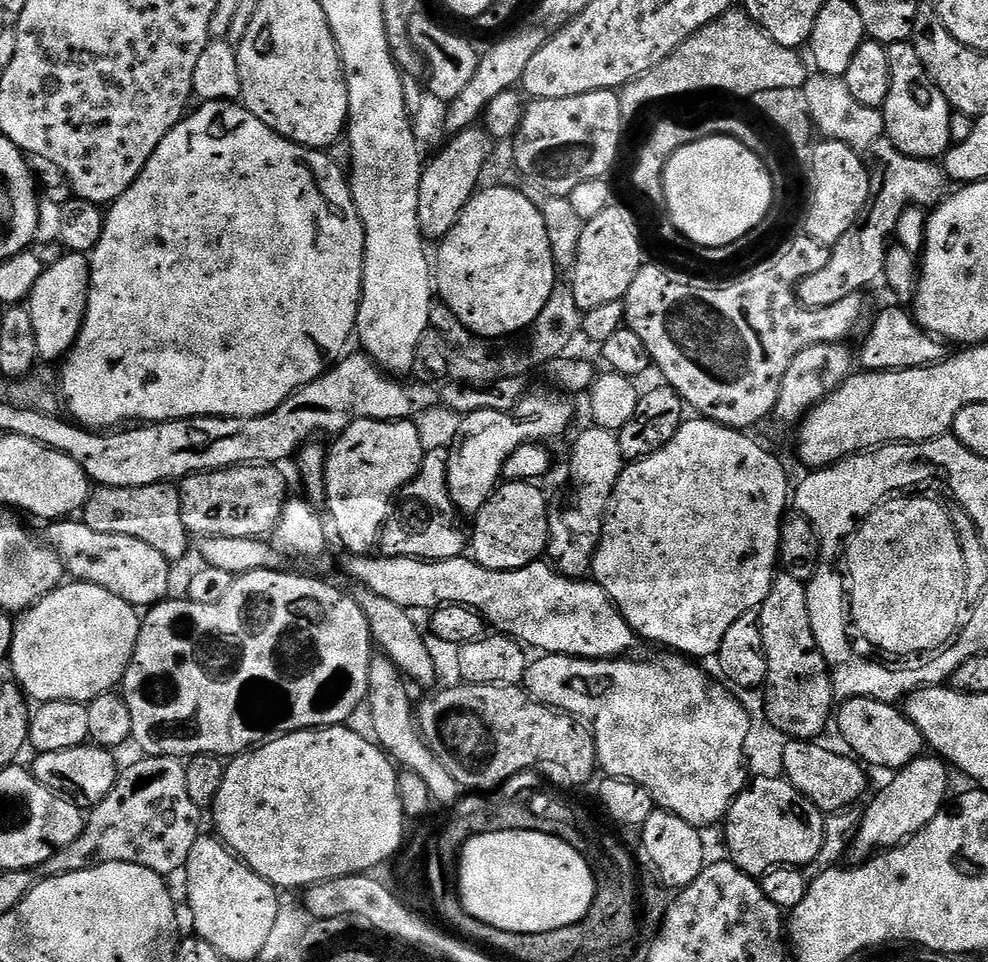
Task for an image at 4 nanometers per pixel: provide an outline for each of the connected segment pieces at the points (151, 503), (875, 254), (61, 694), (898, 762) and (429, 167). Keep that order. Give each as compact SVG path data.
M171 483L142 486L141 488L97 487L88 497L82 509L82 522L90 530L102 534L126 534L130 538L142 538L154 546L169 562L177 562L188 552L190 533L182 526L179 487Z
M881 138L874 147L869 148L866 156L870 161L872 199L854 226L842 234L837 244L831 245L828 261L818 270L809 272L808 277L800 283L798 295L803 307L834 306L834 302L842 302L842 298L863 293L863 288L870 287L875 280L879 281L884 275L886 254L890 241L896 235L898 218L902 218L910 206L931 210L949 195L948 175L936 160L919 160L902 154L887 138Z
M79 582L65 583L63 586L54 589L49 596L43 596L35 606L28 609L27 612L23 613L15 621L10 655L12 672L16 675L13 676L15 683L24 689L25 696L36 702L43 702L45 700L73 700L79 704L87 704L88 701L98 698L102 693L113 691L123 681L126 670L128 669L128 663L132 660L134 646L138 642L138 634L140 633L141 619L141 613L137 609L133 608L132 605L128 604L118 594L110 594L110 590L102 590L102 586L81 584Z
M850 698L835 709L834 728L835 724L841 738L848 743L847 751L868 766L899 770L913 764L926 752L918 726L914 726L895 704L878 702L874 698Z
M473 126L455 133L432 161L424 164L418 190L418 226L429 241L439 242L456 225L460 211L478 191L479 175L490 151L490 137L483 127Z

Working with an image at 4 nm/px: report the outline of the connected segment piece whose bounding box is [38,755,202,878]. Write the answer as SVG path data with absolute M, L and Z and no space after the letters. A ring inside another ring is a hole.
M145 755L144 760L140 760L137 764L132 764L128 769L121 771L116 777L114 786L110 790L110 794L106 794L106 798L102 798L102 802L95 805L87 813L84 821L84 829L78 834L78 838L74 838L74 842L70 842L70 846L60 848L45 864L40 865L38 872L41 877L47 878L49 876L61 876L62 874L70 874L78 870L86 870L94 866L102 866L103 864L113 864L114 862L126 862L134 866L146 866L146 870L154 870L158 875L165 878L171 877L171 872L176 872L187 865L190 858L190 850L194 850L194 842L197 836L201 835L202 828L200 828L200 816L202 816L201 809L194 806L194 802L190 802L190 793L186 790L186 770L184 764L175 756L149 756Z

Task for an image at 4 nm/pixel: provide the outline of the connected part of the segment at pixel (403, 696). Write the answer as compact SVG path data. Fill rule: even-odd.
M383 654L373 655L366 697L366 712L368 708L368 716L372 719L371 735L375 743L379 744L403 771L413 772L418 778L422 778L426 790L430 792L437 805L451 806L462 795L460 783L450 775L446 766L442 766L442 762L438 762L438 758L434 758L430 746L426 746L426 742L420 736L416 727L414 700L408 697L407 687L409 688L409 685L395 662Z

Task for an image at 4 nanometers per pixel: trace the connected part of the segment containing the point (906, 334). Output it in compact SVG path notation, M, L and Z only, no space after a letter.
M900 306L894 307L896 308L882 309L877 314L876 321L869 326L868 333L860 344L860 352L858 348L859 367L865 372L893 372L914 370L943 360L946 355L945 341L920 327L911 311Z

